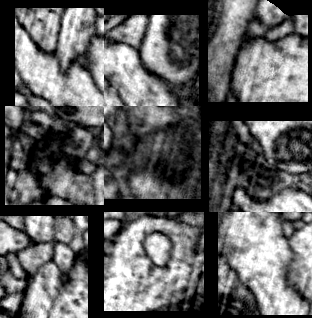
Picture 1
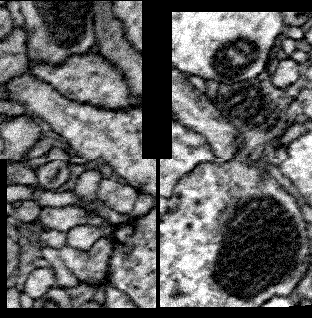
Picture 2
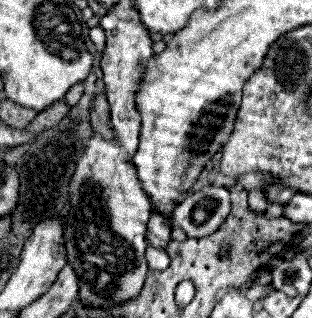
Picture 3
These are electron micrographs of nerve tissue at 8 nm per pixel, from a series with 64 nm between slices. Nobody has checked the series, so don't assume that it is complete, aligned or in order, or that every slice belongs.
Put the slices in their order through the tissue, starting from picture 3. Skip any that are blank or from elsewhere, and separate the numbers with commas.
3, 1, 2

